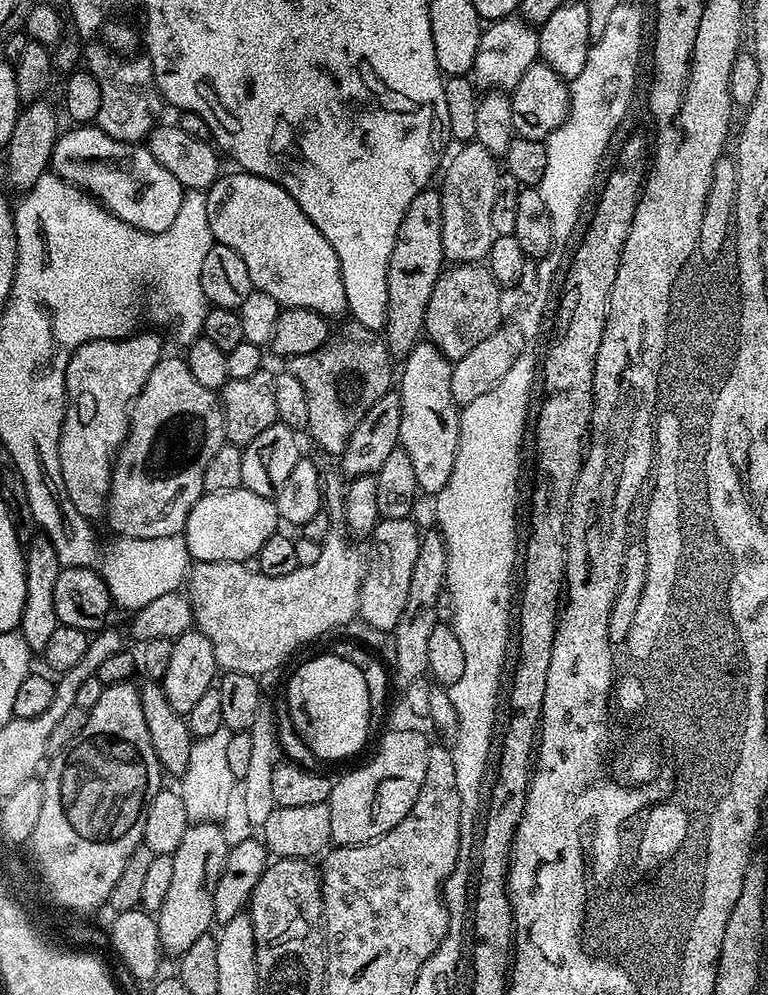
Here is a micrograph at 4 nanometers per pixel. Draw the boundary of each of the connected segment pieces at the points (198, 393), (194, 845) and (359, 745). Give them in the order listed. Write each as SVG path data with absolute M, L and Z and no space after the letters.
M165 355L159 362L158 366L154 366L154 370L150 370L150 378L146 380L146 386L141 390L140 395L136 397L130 409L130 427L128 436L124 439L124 445L116 453L116 462L112 466L112 491L108 493L108 507L106 509L106 518L112 522L112 528L120 538L130 540L141 540L142 538L170 538L183 533L190 510L199 502L201 496L204 495L204 487L202 486L202 477L206 475L206 465L209 464L210 458L214 458L214 454L218 454L218 450L226 443L224 434L224 406L220 403L220 397L215 392L206 390L206 386L202 386L194 378L194 374L190 374L187 359L176 356Z
M189 823L186 834L178 850L172 853L174 879L170 881L170 891L166 902L162 902L156 916L156 925L160 935L160 947L172 958L179 958L198 938L209 935L215 916L215 887L221 872L228 865L230 841L224 837L219 823Z
M316 656L313 660L306 661L289 678L286 691L290 702L290 718L294 718L294 726L298 734L316 756L317 761L344 760L347 756L363 750L364 743L368 740L368 727L374 723L374 717L368 692L364 689L362 670L357 666L355 659L343 660L340 656Z

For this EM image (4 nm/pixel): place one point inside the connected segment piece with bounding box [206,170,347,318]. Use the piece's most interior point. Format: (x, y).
(287, 257)

